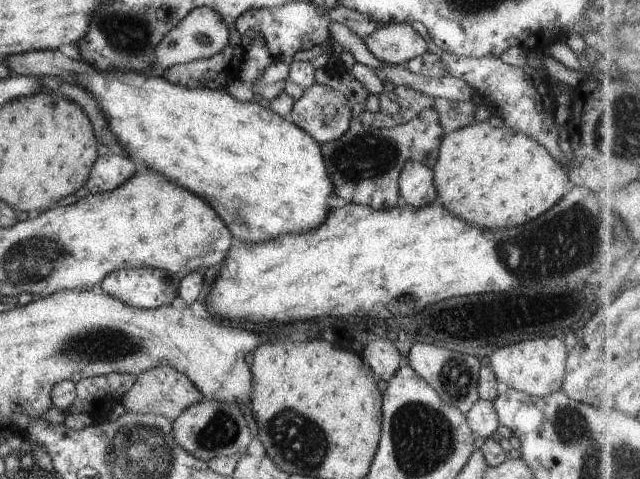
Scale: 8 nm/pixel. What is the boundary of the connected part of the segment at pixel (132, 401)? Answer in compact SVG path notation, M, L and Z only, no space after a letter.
M157 366L136 377L131 389L123 395L121 403L128 412L163 416L172 422L188 407L205 399L206 397L186 375L169 366Z

